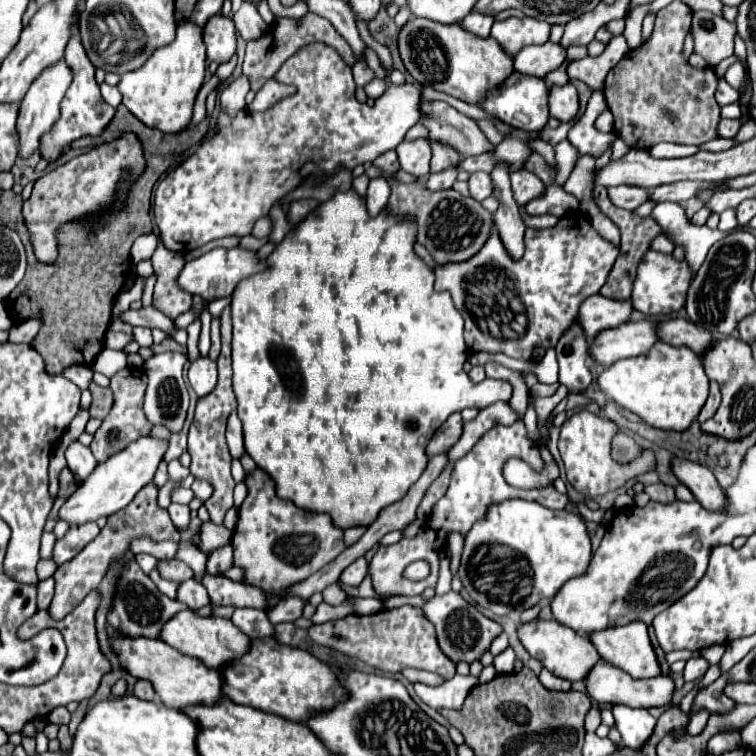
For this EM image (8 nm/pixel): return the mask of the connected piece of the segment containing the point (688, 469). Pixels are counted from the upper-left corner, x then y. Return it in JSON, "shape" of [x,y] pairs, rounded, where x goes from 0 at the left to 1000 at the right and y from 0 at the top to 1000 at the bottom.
{"shape":[[[892,608],[889,611],[889,624],[897,630],[897,635],[902,640],[907,640],[918,659],[939,677],[947,675],[960,675],[960,651],[950,643],[950,635],[944,632],[944,627],[921,611],[910,611],[910,608]]]}

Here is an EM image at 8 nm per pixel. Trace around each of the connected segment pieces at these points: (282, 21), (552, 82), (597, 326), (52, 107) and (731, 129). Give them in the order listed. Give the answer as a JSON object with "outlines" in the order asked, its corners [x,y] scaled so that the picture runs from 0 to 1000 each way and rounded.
{"outlines":[[[[405,19],[402,24],[368,24],[360,37],[352,42],[352,45],[347,45],[344,50],[339,50],[339,53],[333,53],[333,56],[328,56],[328,61],[325,61],[325,77],[323,77],[323,87],[320,87],[320,93],[323,93],[323,98],[328,101],[328,106],[331,106],[331,116],[336,119],[336,122],[341,122],[362,98],[365,98],[365,93],[394,66],[394,63],[399,63],[405,56],[415,56],[415,53],[423,53],[423,56],[431,56],[434,61],[439,61],[439,63],[444,63],[447,66],[447,71],[452,71],[452,77],[466,87],[468,85],[468,74],[463,71],[463,61],[458,58],[458,53],[442,40],[442,34],[439,34],[439,29],[434,29],[431,24],[426,24],[426,21],[421,21],[421,19]]],[[[751,79],[738,90],[738,93],[733,93],[733,95],[725,95],[722,98],[722,111],[725,114],[743,114],[743,111],[749,111],[751,108],[751,101],[749,101],[749,87],[751,87]]],[[[786,389],[775,394],[775,399],[770,399],[762,423],[770,429],[775,444],[783,447],[786,442],[791,442],[791,437],[831,426],[836,413],[839,413],[836,394],[817,399],[812,394]]],[[[79,79],[74,87],[66,87],[66,93],[58,93],[40,114],[34,122],[32,132],[26,135],[26,148],[24,148],[24,161],[21,161],[21,175],[24,175],[24,206],[29,212],[40,209],[45,201],[53,201],[53,185],[61,175],[69,172],[69,167],[79,156],[79,135],[95,108],[95,95],[87,87],[85,79]]],[[[984,148],[979,156],[971,156],[971,159],[958,156],[958,159],[950,164],[950,177],[952,177],[955,183],[971,183],[971,180],[976,177],[976,172],[979,172],[984,156],[992,156],[989,148]]]]}

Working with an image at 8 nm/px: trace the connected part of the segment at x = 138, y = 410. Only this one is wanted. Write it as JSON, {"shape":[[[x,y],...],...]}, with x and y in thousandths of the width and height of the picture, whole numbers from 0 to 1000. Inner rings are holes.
{"shape":[[[164,487],[153,497],[146,500],[146,516],[151,519],[151,537],[146,548],[135,556],[135,563],[127,569],[124,582],[119,587],[122,601],[127,603],[130,611],[140,611],[146,603],[161,598],[172,585],[196,577],[198,561],[193,558],[193,550],[188,548],[188,521],[193,516],[193,495],[188,487]]]}

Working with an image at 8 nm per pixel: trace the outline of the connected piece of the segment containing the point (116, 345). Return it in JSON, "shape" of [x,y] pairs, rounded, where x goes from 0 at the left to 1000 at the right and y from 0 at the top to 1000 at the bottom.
{"shape":[[[143,439],[140,442],[140,455],[151,463],[161,463],[172,450],[175,450],[175,442],[161,442],[161,439]]]}

